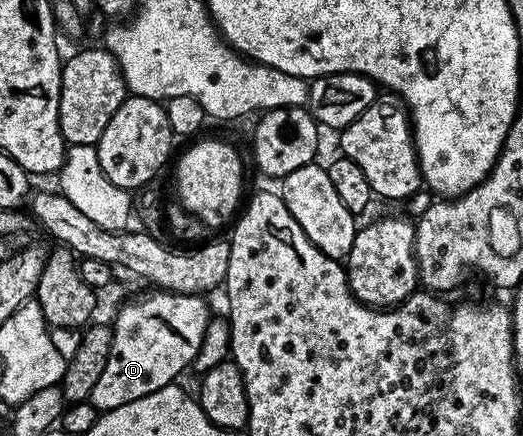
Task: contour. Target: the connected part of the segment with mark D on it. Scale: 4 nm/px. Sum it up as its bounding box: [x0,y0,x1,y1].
[88,292,211,411]

